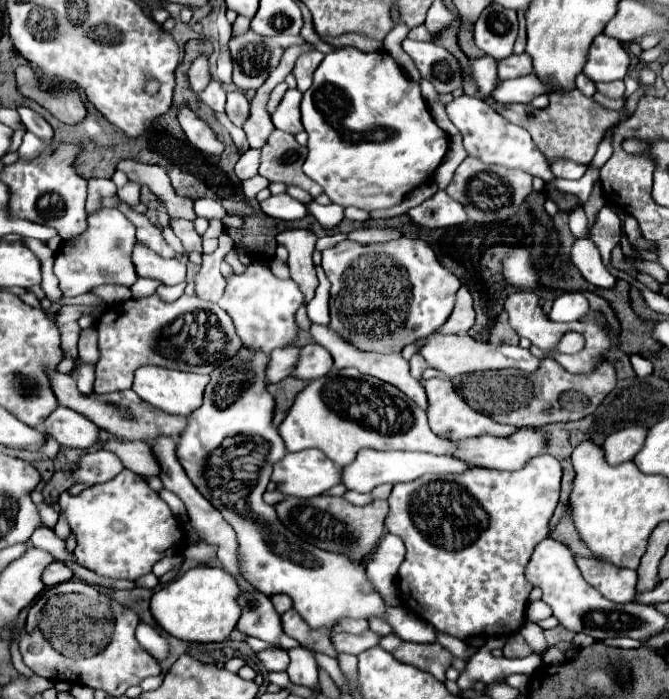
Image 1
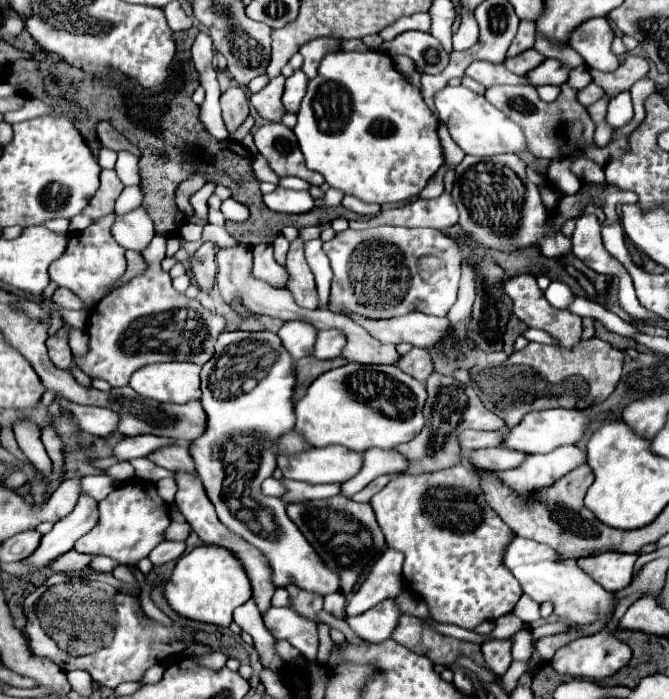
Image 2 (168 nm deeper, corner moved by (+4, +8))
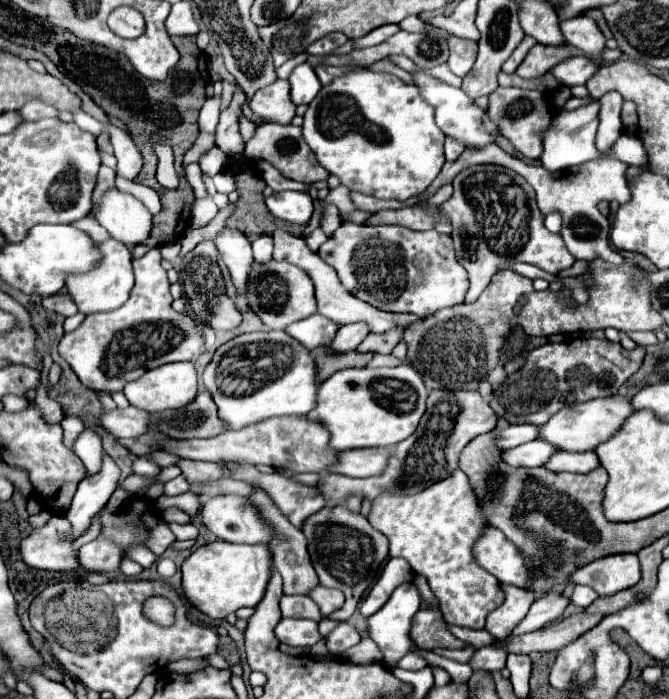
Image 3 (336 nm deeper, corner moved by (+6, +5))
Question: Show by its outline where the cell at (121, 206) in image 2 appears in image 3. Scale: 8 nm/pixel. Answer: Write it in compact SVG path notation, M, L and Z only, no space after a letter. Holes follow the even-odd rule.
M117 178L117 188L121 192L127 192L127 194L139 198L151 210L151 214L157 214L161 210L159 194L153 188L147 188L143 184L139 184L139 182L129 182L129 180L123 180L123 178Z

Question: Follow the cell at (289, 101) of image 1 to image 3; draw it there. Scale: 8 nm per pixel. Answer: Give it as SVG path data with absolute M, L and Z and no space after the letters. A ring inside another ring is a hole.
M299 64L297 68L293 68L293 72L289 76L289 84L291 84L291 100L295 100L297 106L309 104L321 88L321 84L315 78L315 72L309 64Z

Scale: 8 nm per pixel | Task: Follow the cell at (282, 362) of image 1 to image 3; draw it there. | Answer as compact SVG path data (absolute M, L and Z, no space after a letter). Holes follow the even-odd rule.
M313 314L305 320L295 322L293 326L287 326L285 332L291 334L291 338L295 338L297 342L301 342L301 346L305 346L307 350L313 350L317 346L329 346L337 328L339 326L335 322L323 318L321 314Z

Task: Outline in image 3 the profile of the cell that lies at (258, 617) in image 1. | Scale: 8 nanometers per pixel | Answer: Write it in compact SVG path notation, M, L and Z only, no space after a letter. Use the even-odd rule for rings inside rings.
M283 618L275 626L275 636L279 638L279 642L289 646L313 646L321 640L317 622L297 618Z

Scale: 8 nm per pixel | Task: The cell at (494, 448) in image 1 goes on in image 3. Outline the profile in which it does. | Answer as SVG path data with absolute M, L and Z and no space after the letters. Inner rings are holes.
M619 396L597 398L591 402L583 402L579 406L567 406L559 410L559 414L553 414L547 424L539 426L537 438L543 442L551 442L553 446L565 452L595 450L595 446L605 442L611 434L615 434L623 424L623 420L631 414L633 414L633 408L629 404L629 398L619 398Z

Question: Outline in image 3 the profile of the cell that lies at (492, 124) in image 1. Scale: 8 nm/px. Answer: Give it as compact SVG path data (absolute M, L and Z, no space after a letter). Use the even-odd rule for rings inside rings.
M413 74L417 88L421 90L421 96L435 108L435 122L437 126L443 130L445 136L451 136L455 140L459 140L465 148L473 148L473 150L481 150L489 144L495 144L499 134L499 128L495 126L495 122L491 122L487 118L487 112L481 110L469 96L463 94L461 88L449 86L441 80L435 80L431 76L425 74Z

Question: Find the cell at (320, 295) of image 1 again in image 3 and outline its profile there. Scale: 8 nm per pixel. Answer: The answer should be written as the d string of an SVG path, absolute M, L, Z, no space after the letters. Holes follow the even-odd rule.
M315 228L315 230L307 236L307 246L309 246L311 250L315 250L315 252L317 252L317 250L319 250L319 246L321 246L325 240L327 240L327 236L323 234L323 230L321 230L321 228Z

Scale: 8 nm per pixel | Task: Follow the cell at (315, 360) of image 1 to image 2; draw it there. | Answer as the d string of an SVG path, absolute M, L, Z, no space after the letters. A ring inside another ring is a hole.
M337 329L319 331L313 355L317 359L333 359L333 357L339 357L341 351L343 351L343 347L345 347L345 343L347 343L347 337L345 337L343 331L337 331Z

